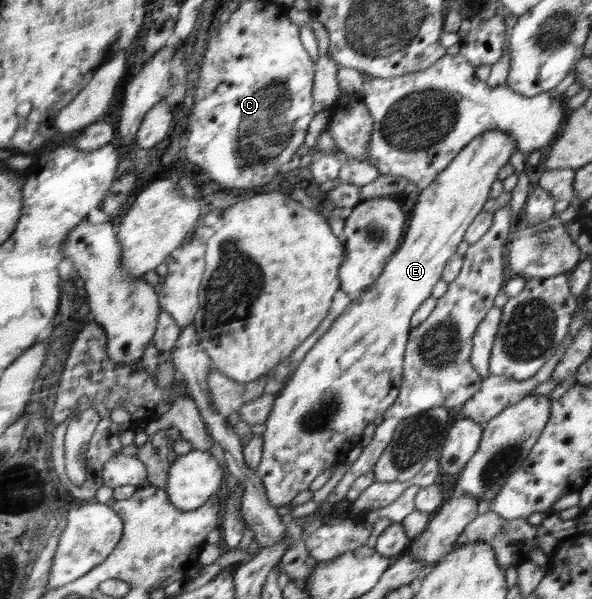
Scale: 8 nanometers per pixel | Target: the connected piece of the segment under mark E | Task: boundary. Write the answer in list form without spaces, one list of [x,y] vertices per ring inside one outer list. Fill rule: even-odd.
[[[500,130],[485,131],[473,142],[467,143],[429,187],[420,190],[403,248],[395,251],[369,291],[361,299],[349,304],[333,321],[330,330],[317,340],[315,347],[299,363],[281,393],[277,394],[265,423],[262,457],[255,472],[262,480],[271,506],[277,509],[277,506],[289,505],[299,492],[309,488],[317,474],[325,472],[333,464],[337,465],[337,462],[346,463],[345,450],[351,450],[359,442],[363,428],[393,406],[401,386],[401,366],[411,330],[410,320],[421,305],[430,299],[437,282],[442,280],[446,264],[456,254],[459,243],[465,239],[467,227],[479,216],[483,204],[488,202],[487,194],[491,192],[491,184],[497,180],[497,172],[509,162],[516,150],[518,142],[510,134]]]

